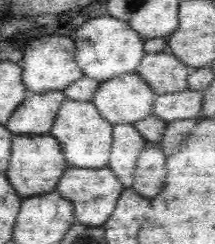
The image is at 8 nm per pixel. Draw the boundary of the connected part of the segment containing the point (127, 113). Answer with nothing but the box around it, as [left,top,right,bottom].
[92,72,156,124]

